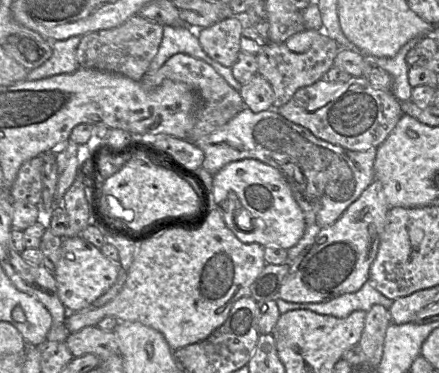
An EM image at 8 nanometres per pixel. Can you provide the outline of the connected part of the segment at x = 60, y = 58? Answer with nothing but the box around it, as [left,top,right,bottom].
[27,36,80,80]

